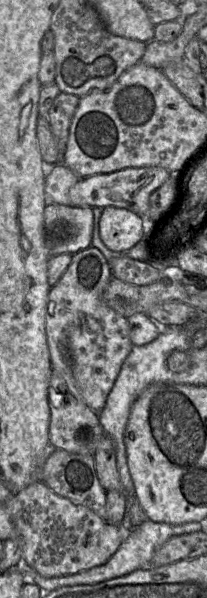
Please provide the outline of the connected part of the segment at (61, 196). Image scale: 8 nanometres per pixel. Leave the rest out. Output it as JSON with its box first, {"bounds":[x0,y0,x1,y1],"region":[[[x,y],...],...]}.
{"bounds":[45,163,81,206],"region":[[[63,163],[47,167],[45,193],[50,203],[70,206],[70,189],[81,178]]]}

